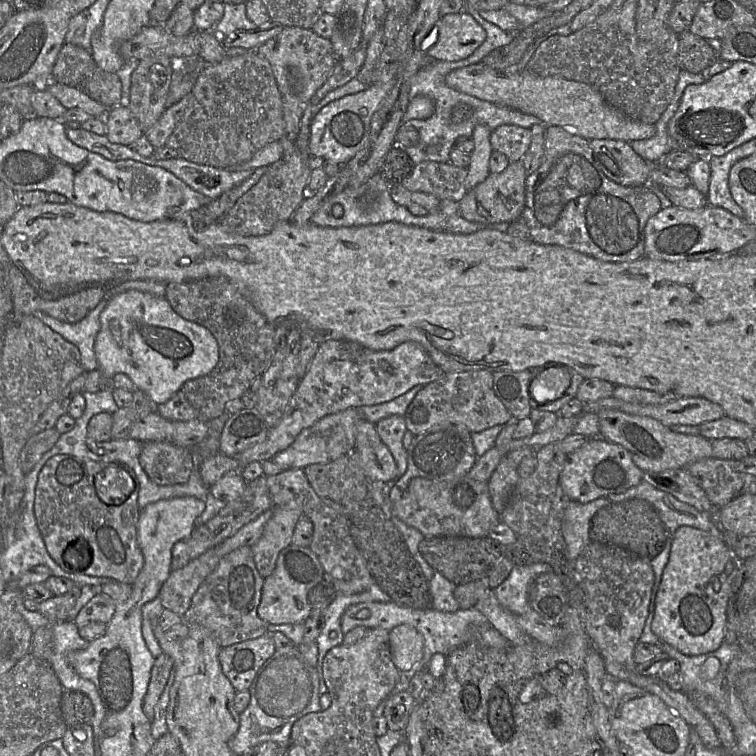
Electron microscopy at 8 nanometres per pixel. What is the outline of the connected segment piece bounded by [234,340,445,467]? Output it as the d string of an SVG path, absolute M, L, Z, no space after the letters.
M328 340L319 344L315 356L299 380L279 422L269 429L267 437L237 454L240 467L251 462L271 460L288 448L298 434L326 415L348 408L377 405L403 395L417 385L426 385L445 372L434 363L426 350L416 342L407 341L391 350L375 351L348 340Z

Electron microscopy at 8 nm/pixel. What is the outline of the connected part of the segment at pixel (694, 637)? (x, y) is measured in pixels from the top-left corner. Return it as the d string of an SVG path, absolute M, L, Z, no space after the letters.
M691 526L679 527L656 594L652 631L686 655L718 649L725 640L730 597L743 581L740 562L724 539Z

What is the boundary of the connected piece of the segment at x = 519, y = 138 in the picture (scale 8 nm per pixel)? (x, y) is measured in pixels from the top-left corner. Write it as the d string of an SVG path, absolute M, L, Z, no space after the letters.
M503 124L490 133L492 150L504 154L510 162L522 161L531 143L529 128Z

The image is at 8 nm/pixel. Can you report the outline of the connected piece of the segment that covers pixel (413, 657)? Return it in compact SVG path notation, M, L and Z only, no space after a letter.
M400 624L390 630L392 661L399 671L411 670L424 655L424 637L416 628Z

